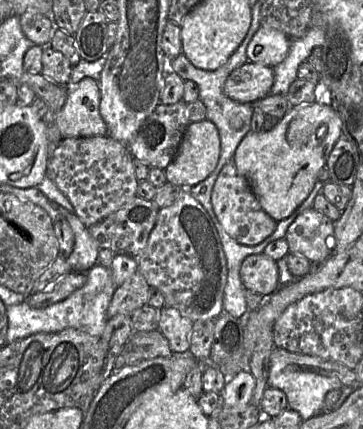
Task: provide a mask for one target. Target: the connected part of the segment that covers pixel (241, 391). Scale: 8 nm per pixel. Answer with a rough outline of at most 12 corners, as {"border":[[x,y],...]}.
{"border":[[247,370],[228,378],[220,392],[222,406],[246,407],[256,380]]}

